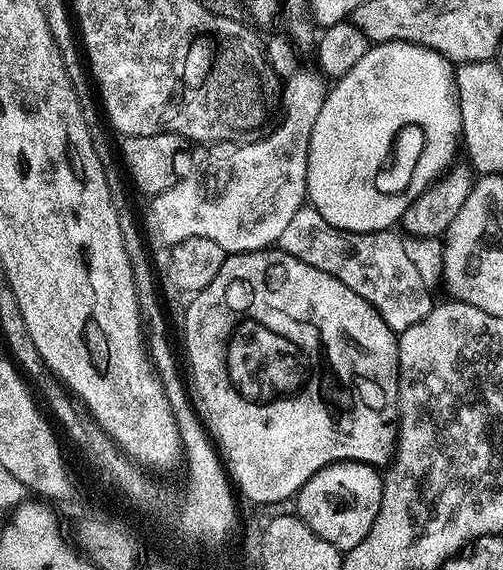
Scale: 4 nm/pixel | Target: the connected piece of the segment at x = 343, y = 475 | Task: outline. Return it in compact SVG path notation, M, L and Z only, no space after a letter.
M340 461L318 471L300 488L294 498L295 512L318 536L326 539L326 543L347 551L358 547L358 543L370 535L370 527L374 527L374 519L378 519L382 507L383 490L384 479L377 466Z

